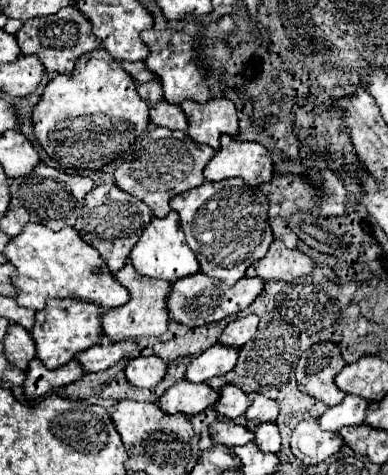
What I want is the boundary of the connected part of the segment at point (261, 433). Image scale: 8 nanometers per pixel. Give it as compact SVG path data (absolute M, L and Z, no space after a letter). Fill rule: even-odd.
M264 422L254 428L254 442L264 452L278 452L280 450L280 432L274 422Z

